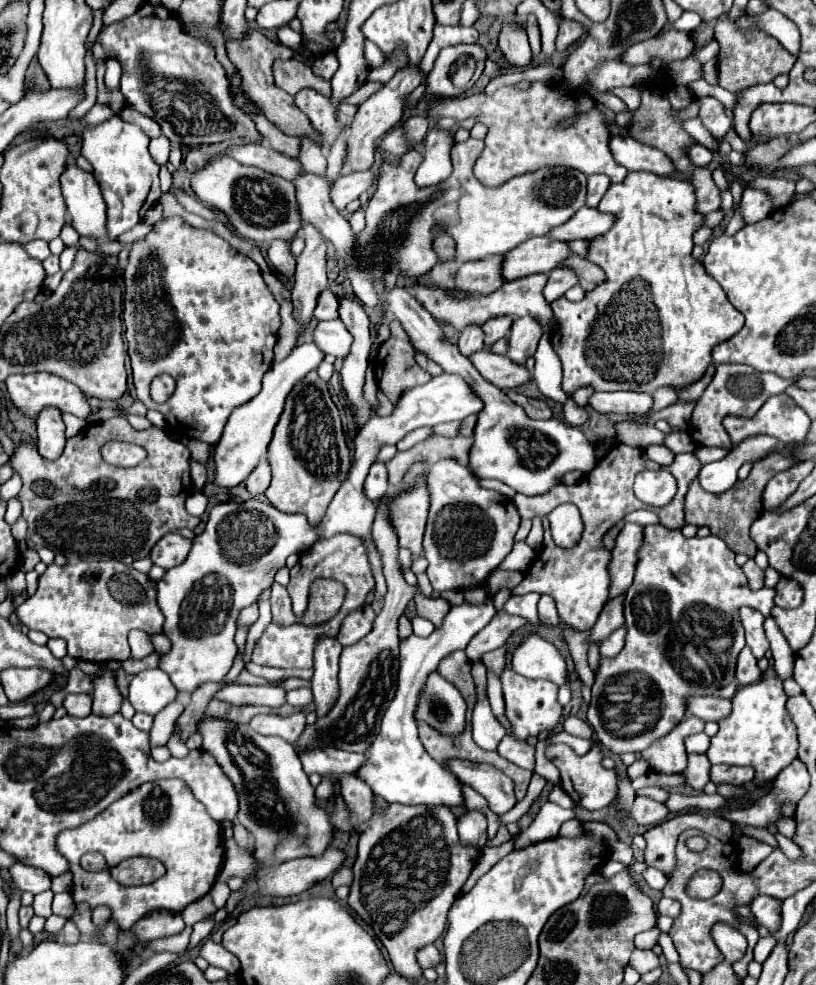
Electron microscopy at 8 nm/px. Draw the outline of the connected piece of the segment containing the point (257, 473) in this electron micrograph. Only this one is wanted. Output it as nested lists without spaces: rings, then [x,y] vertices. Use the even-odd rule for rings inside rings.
[[[263,457],[259,461],[259,465],[255,467],[255,471],[247,477],[245,481],[245,487],[247,491],[253,495],[253,497],[259,497],[265,493],[265,489],[269,487],[269,481],[271,481],[271,469],[269,469],[269,463],[267,463],[267,457]]]

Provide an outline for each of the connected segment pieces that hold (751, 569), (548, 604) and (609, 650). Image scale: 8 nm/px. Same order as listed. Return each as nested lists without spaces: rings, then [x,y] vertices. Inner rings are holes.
[[[749,559],[749,561],[743,565],[743,571],[745,571],[747,579],[749,579],[749,587],[751,587],[751,589],[763,587],[763,569],[759,569],[753,559]]]
[[[542,595],[538,602],[538,615],[541,621],[541,625],[545,629],[555,629],[559,627],[559,615],[557,615],[557,609],[555,609],[555,601],[549,599],[548,595]]]
[[[619,627],[615,633],[611,633],[599,647],[601,657],[617,657],[617,653],[623,649],[625,641],[625,627]]]

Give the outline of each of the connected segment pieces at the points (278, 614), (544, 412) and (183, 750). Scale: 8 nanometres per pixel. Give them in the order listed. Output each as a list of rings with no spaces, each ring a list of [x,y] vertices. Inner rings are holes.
[[[273,583],[271,587],[271,613],[273,613],[271,623],[275,625],[291,625],[295,621],[287,589],[281,587],[279,583]]]
[[[507,391],[507,395],[509,395],[511,401],[519,403],[529,417],[533,417],[533,419],[549,419],[551,417],[551,409],[549,409],[549,405],[545,401],[531,399],[531,397],[525,397],[525,395],[515,393],[515,391]]]
[[[171,737],[171,739],[169,739],[167,747],[169,747],[169,751],[171,751],[171,755],[173,755],[173,757],[183,759],[183,757],[187,757],[187,755],[189,755],[189,749],[185,747],[185,743],[181,743],[181,741],[179,741],[179,739],[175,739],[175,737]]]

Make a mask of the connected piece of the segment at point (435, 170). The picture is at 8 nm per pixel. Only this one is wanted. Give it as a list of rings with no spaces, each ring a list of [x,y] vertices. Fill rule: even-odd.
[[[433,127],[425,141],[423,141],[425,149],[423,149],[423,163],[417,169],[415,175],[415,183],[419,187],[425,185],[435,185],[441,183],[443,179],[447,179],[451,175],[451,159],[449,159],[449,151],[453,147],[453,137],[447,129],[439,129]]]

